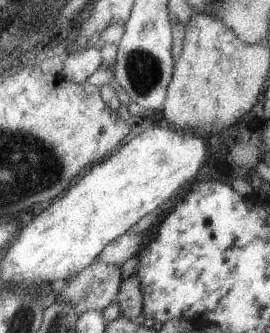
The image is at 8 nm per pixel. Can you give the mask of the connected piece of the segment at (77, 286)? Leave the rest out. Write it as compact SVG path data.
M100 258L82 270L76 278L54 295L54 299L74 306L82 316L90 310L104 310L117 301L124 278L120 266L110 265Z

